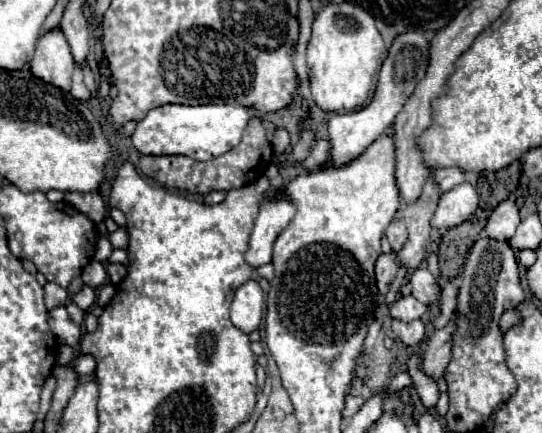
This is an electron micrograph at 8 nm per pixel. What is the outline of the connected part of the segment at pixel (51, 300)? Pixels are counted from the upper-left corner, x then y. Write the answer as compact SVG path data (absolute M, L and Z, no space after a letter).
M48 282L44 286L44 304L46 304L48 310L52 310L52 308L56 308L60 304L66 304L66 300L68 300L68 292L64 288L60 288L58 284Z

